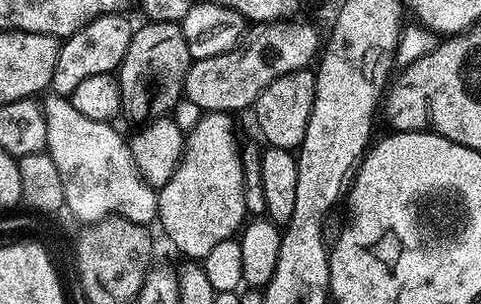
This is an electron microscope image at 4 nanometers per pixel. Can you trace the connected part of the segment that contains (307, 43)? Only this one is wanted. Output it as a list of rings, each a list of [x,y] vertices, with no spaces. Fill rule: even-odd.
[[[281,20],[249,25],[240,45],[234,49],[218,56],[195,59],[184,77],[183,97],[187,101],[189,98],[200,112],[237,112],[247,106],[248,109],[255,107],[257,96],[275,78],[311,67],[321,53],[322,34],[320,38],[319,32],[310,23],[296,21]]]

